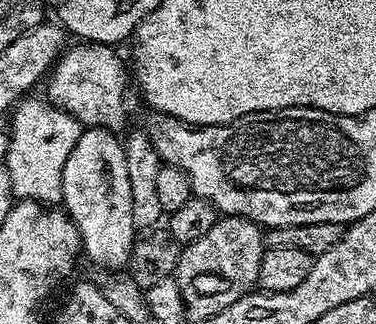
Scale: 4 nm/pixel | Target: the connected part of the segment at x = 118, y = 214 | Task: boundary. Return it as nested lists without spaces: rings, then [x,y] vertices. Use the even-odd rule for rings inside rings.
[[[104,126],[83,129],[68,164],[64,164],[62,201],[74,227],[78,229],[80,250],[102,266],[103,271],[118,272],[129,267],[130,253],[136,241],[132,220],[132,184],[128,184],[128,160],[124,156],[123,139]]]

